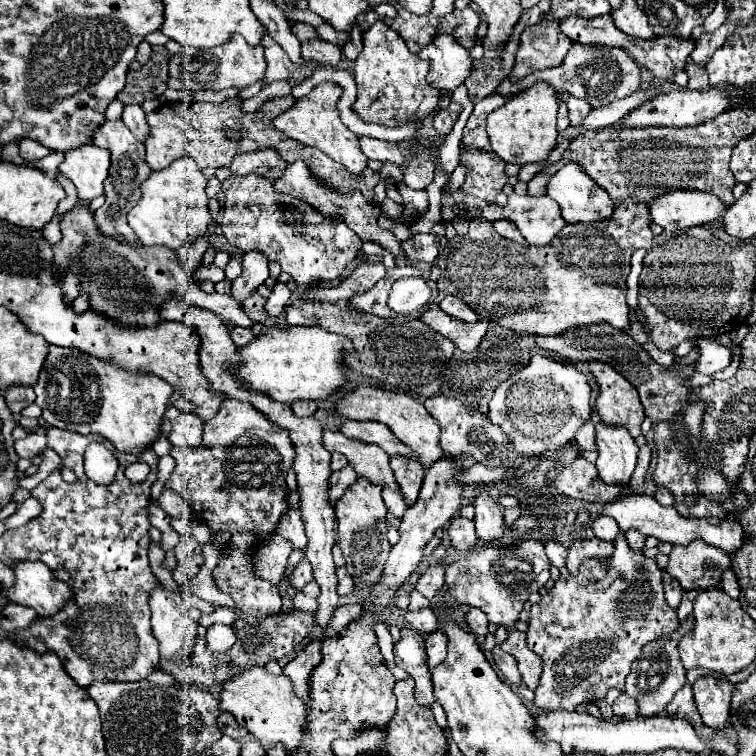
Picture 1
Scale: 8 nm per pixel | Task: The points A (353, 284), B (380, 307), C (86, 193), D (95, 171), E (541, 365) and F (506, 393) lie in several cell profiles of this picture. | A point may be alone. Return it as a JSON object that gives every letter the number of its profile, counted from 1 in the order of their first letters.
{"A":1,"B":2,"C":3,"D":3,"E":4,"F":4}

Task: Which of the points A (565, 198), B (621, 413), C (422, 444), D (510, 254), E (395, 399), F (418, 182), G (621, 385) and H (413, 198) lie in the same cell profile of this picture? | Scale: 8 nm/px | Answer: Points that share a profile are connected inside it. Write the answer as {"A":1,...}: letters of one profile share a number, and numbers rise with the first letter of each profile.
{"A":1,"B":2,"C":3,"D":4,"E":3,"F":5,"G":2,"H":6}

